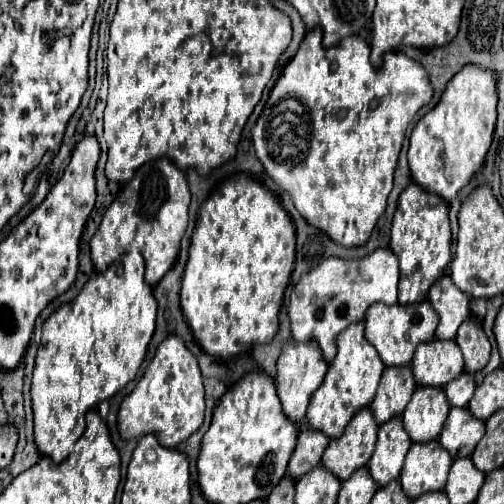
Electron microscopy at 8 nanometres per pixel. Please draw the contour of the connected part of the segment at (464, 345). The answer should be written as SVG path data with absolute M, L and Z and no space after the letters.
M469 317L461 327L459 333L455 337L461 353L463 353L463 361L465 361L465 371L467 373L475 373L481 371L487 361L489 361L489 351L491 351L491 343L487 341L481 323L475 317Z

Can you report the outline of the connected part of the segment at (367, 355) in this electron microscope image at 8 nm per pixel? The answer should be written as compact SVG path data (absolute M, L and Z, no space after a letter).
M353 323L347 331L339 333L337 341L337 355L329 363L329 371L321 383L321 387L311 397L307 409L307 423L317 431L323 431L327 437L339 437L353 415L367 407L375 397L381 373L385 369L383 361L379 359L375 347L363 335L363 323Z

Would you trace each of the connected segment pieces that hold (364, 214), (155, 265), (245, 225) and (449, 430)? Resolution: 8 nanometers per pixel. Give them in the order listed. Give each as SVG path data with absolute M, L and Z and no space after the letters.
M315 27L311 31L307 31L297 55L289 61L289 65L285 67L283 75L277 79L269 99L267 99L267 105L265 105L265 113L261 113L261 117L257 119L255 127L253 127L253 143L255 143L255 149L257 149L257 159L263 163L265 167L265 173L269 177L273 177L273 181L291 195L291 201L295 205L295 209L303 215L303 219L307 219L307 223L311 223L313 227L319 227L323 233L327 233L329 239L335 239L335 243L343 245L343 247L359 247L363 245L371 233L373 233L373 227L377 225L377 219L385 213L385 207L387 207L387 195L393 187L393 171L395 171L395 165L397 165L397 157L399 157L399 151L401 151L401 145L403 145L403 139L405 139L405 131L407 131L407 125L409 121L415 117L415 113L429 103L429 99L433 97L433 87L429 83L429 77L427 77L427 71L413 59L409 59L405 53L401 51L391 51L383 57L383 67L381 69L375 69L369 61L369 45L359 37L359 35L351 35L351 37L345 37L337 47L323 47L321 45L321 29Z
M169 159L149 161L135 171L135 177L119 191L115 201L107 207L99 231L91 239L91 259L95 271L105 271L125 253L141 253L145 257L145 281L155 287L163 275L173 267L181 237L187 229L187 209L191 193L185 173Z
M240 174L213 191L199 209L181 287L183 315L203 351L217 359L229 359L249 351L255 343L271 341L279 331L279 309L293 263L295 227L279 199L265 185Z
M453 407L439 435L439 443L453 459L469 457L477 447L479 439L485 435L485 423L475 419L467 409Z

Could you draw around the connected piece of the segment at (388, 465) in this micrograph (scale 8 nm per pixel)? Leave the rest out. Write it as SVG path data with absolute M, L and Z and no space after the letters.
M399 417L389 419L379 427L377 447L367 463L371 477L379 487L385 487L387 483L399 479L409 447L411 447L411 439L405 433Z

